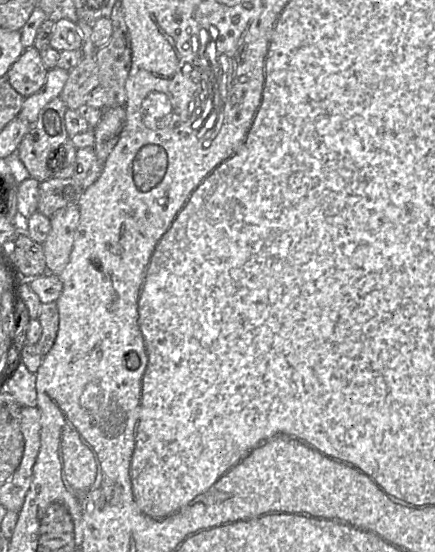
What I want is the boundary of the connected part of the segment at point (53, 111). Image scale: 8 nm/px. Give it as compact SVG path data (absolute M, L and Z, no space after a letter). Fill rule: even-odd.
M61 97L50 101L41 110L36 122L30 127L29 132L24 136L18 147L16 154L30 176L40 183L53 177L54 163L58 161L63 145L70 139L65 126L67 109L68 107Z

